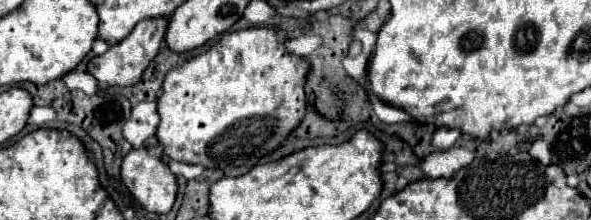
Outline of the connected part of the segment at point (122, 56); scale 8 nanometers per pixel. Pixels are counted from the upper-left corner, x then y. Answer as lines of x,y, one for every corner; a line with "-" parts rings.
163,17
145,19
145,21
137,23
135,29
121,43
109,47
107,53
93,57
87,63
87,73
97,79
99,89
113,87
113,85
119,85
119,87
135,85
141,79
141,75
147,69
147,65
151,63
151,59
157,55
161,43
163,43
163,37
165,37
165,27
167,27
167,19
163,19

